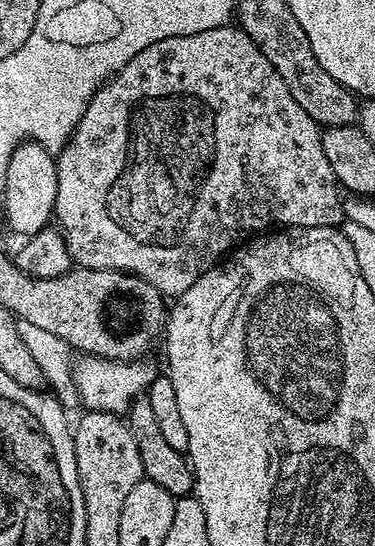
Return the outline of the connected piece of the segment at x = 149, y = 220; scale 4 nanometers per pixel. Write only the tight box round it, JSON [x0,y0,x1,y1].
[54,24,345,296]

